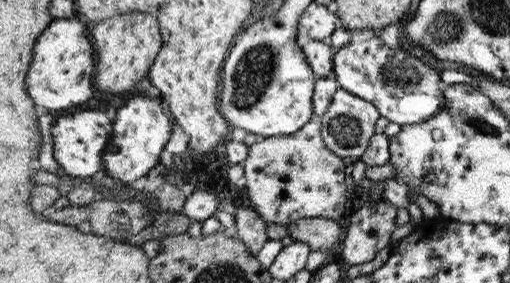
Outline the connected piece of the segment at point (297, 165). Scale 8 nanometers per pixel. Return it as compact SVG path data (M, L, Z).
M310 121L305 125L304 129L298 130L296 134L287 136L272 136L269 138L264 138L262 142L258 142L249 147L249 152L247 158L242 162L244 168L244 177L246 177L245 188L248 189L248 198L252 203L252 209L259 213L259 216L265 220L269 225L272 223L277 223L278 225L288 225L293 221L302 218L326 218L336 220L336 217L340 217L346 209L346 185L344 185L344 161L342 161L342 156L338 157L337 152L334 152L324 140L324 136L321 134L322 124Z

